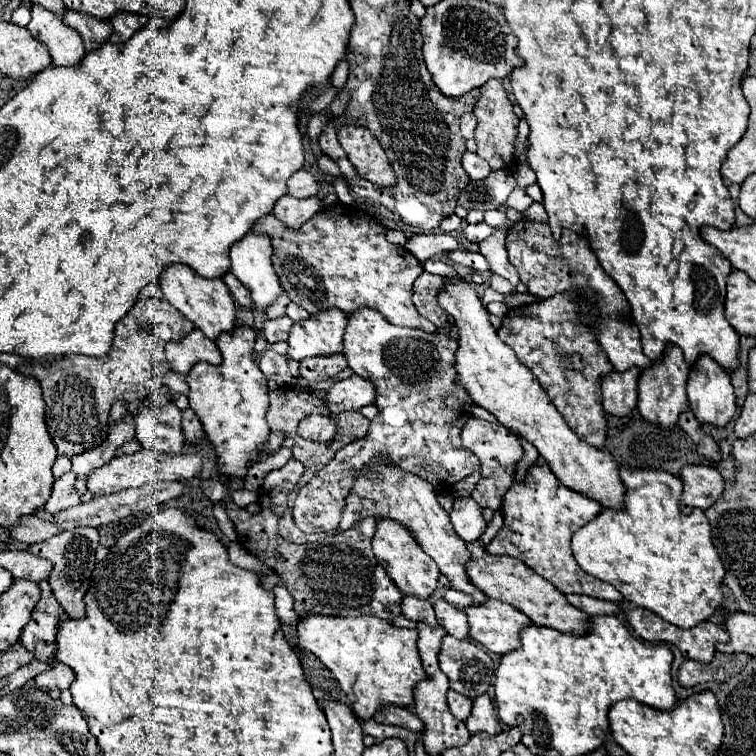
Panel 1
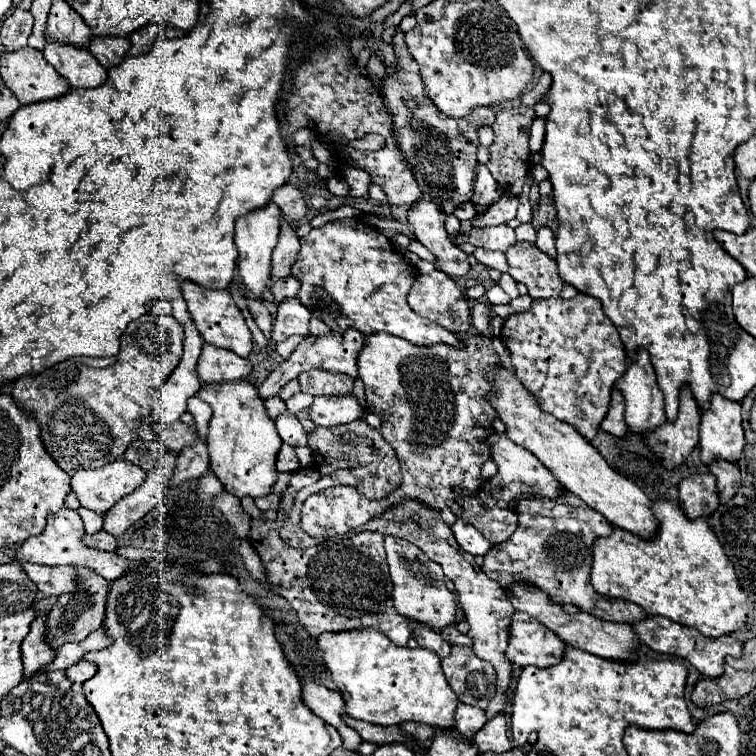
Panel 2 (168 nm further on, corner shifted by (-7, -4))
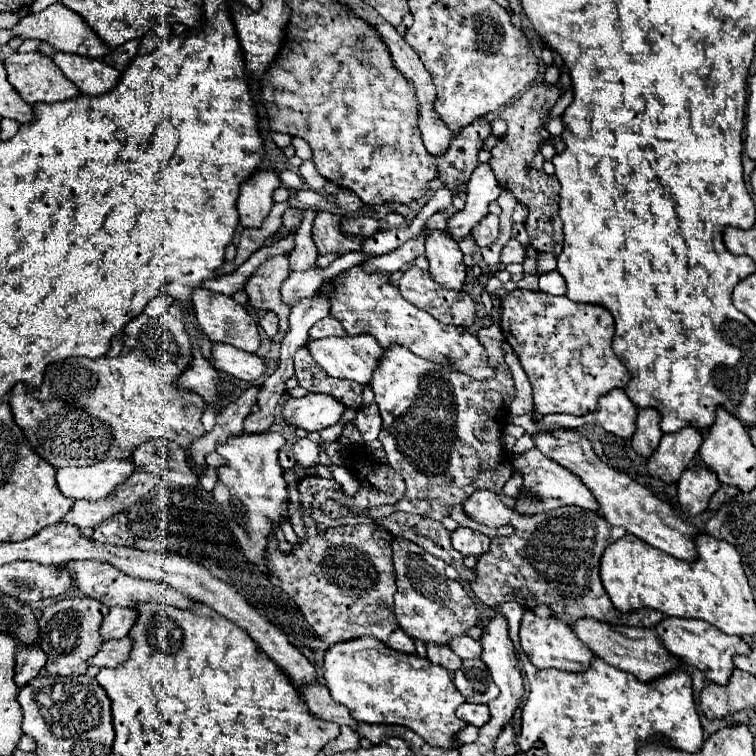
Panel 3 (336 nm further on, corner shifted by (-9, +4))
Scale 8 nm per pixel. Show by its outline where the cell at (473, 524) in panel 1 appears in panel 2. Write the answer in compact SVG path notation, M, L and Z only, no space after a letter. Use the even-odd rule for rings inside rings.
M457 520L457 522L453 524L453 536L455 536L457 544L459 544L465 552L469 552L469 554L473 554L473 556L485 556L485 554L489 552L489 548L491 548L489 540L485 540L485 538L481 536L481 532L469 528L469 524L465 524L463 520Z

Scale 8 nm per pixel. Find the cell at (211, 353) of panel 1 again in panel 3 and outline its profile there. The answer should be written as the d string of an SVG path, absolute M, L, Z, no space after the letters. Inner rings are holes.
M213 344L211 364L217 372L225 372L247 382L257 380L265 372L265 364L257 354L231 348L231 344Z

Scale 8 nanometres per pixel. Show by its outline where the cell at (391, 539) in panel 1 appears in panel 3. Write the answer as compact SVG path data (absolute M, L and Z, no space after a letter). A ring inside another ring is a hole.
M395 538L391 544L393 566L395 566L395 606L399 626L415 640L447 644L455 636L463 636L469 626L479 624L479 612L473 606L473 600L467 596L463 586L457 580L445 576L445 562L429 554L425 548L415 546L409 540Z

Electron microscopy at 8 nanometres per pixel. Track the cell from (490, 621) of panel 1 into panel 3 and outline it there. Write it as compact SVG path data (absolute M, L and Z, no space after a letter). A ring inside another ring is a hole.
M533 610L523 612L521 620L521 630L519 630L519 640L521 640L521 650L529 658L529 662L535 668L557 668L557 670L569 670L569 672L579 672L589 668L593 652L573 634L573 630L555 620L555 618L539 618L535 616Z

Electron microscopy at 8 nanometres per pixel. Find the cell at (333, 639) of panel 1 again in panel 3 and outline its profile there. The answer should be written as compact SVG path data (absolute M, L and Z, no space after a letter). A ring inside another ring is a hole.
M363 636L331 646L325 652L323 670L333 700L345 704L355 720L367 724L401 724L433 746L457 746L455 732L465 728L465 724L455 716L455 710L465 700L455 688L451 674L431 664L427 656L395 652L385 648L381 640Z

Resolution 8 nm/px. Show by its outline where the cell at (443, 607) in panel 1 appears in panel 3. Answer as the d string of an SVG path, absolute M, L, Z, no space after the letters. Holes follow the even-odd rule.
M457 636L455 640L451 640L449 648L461 658L479 658L481 656L481 644L469 636Z

